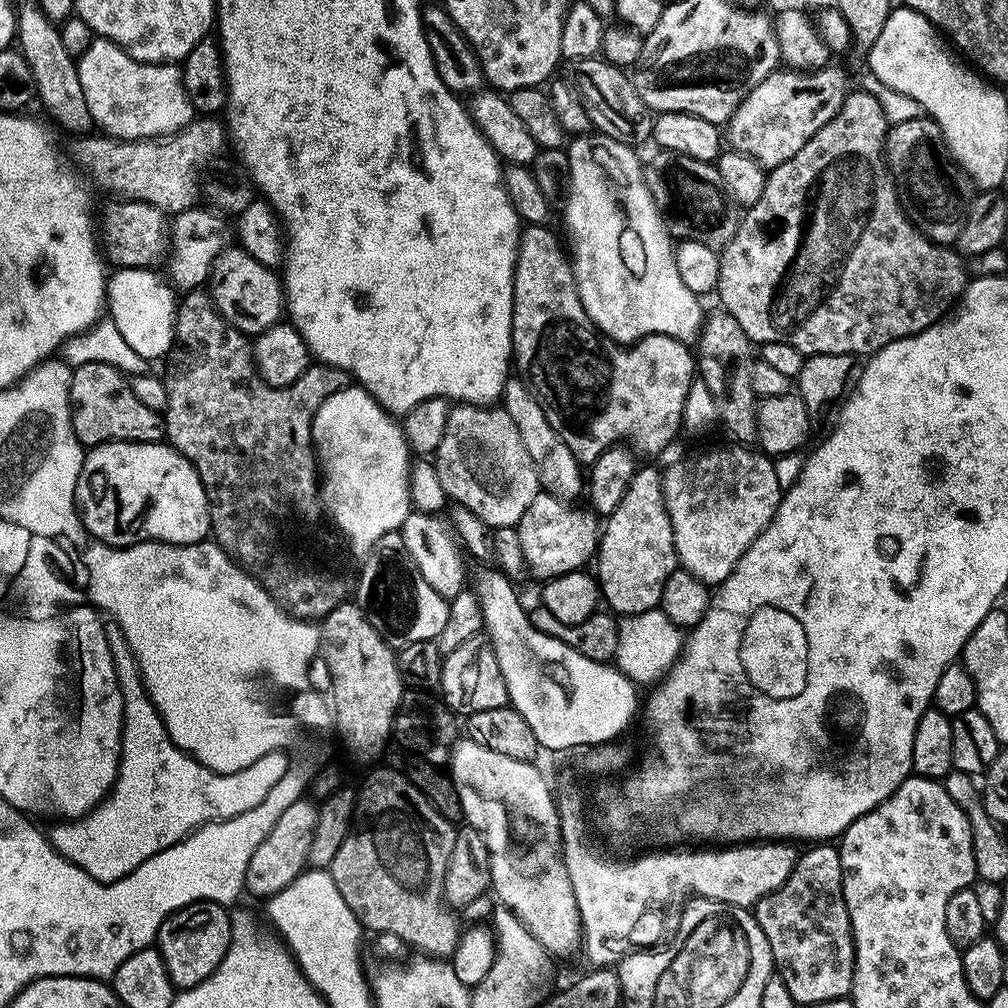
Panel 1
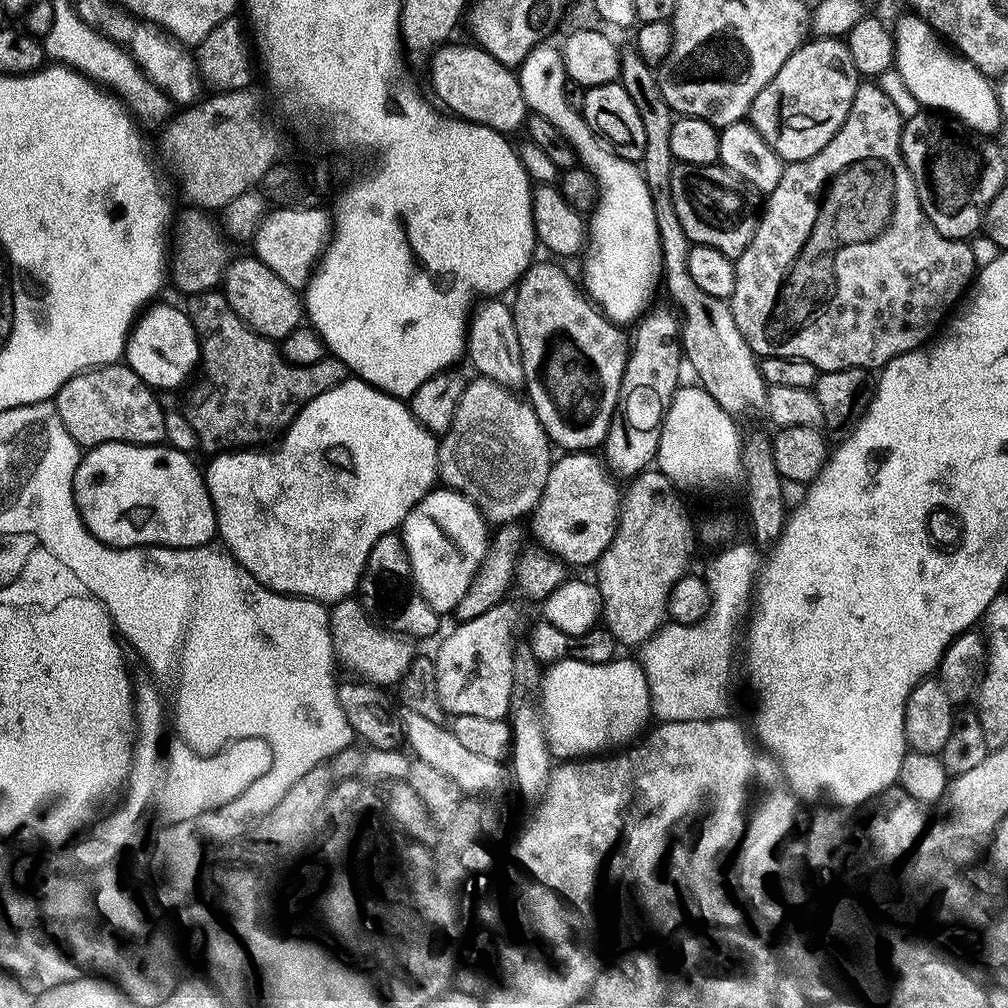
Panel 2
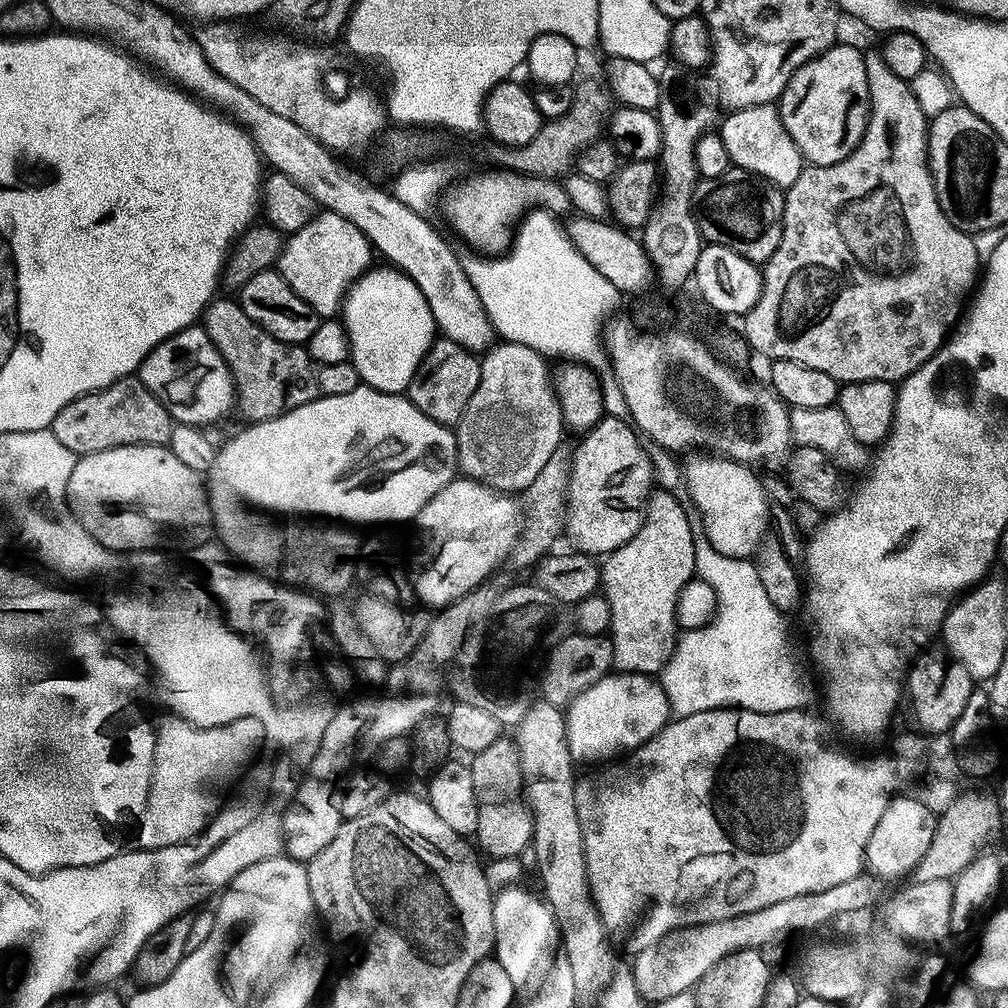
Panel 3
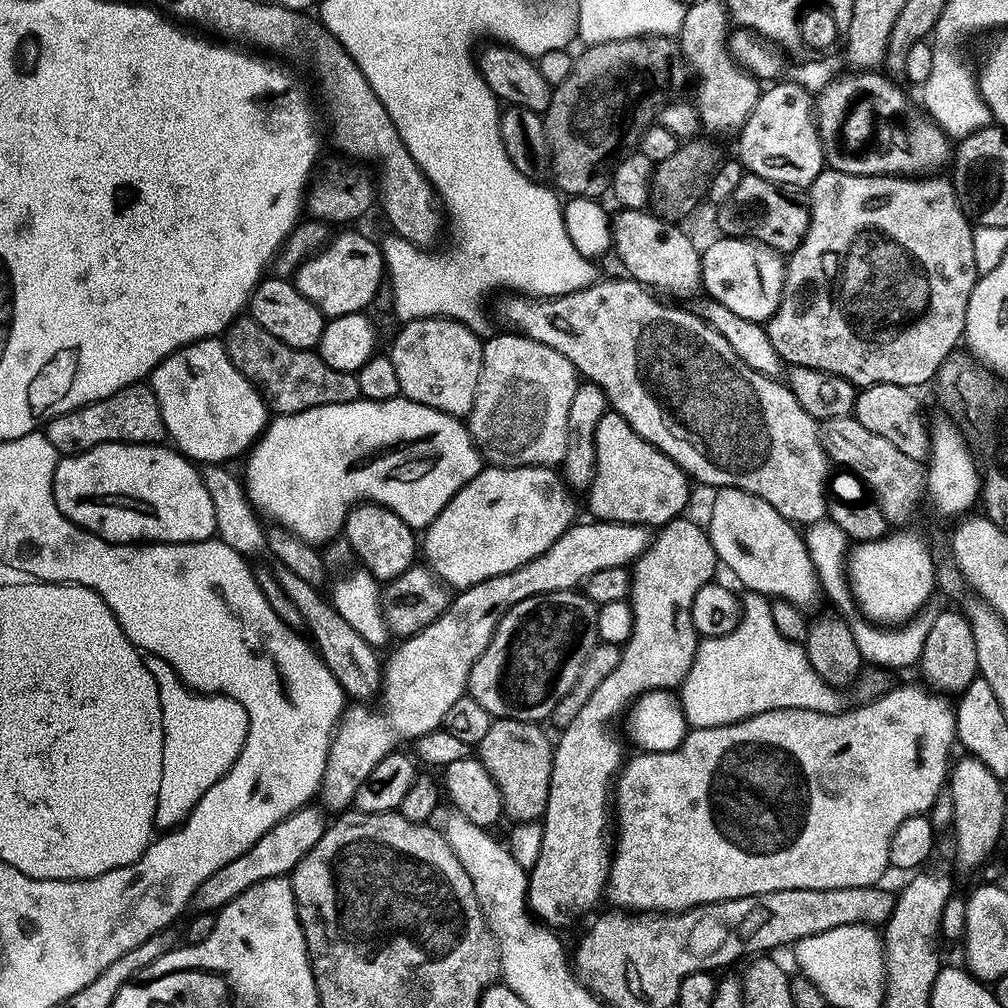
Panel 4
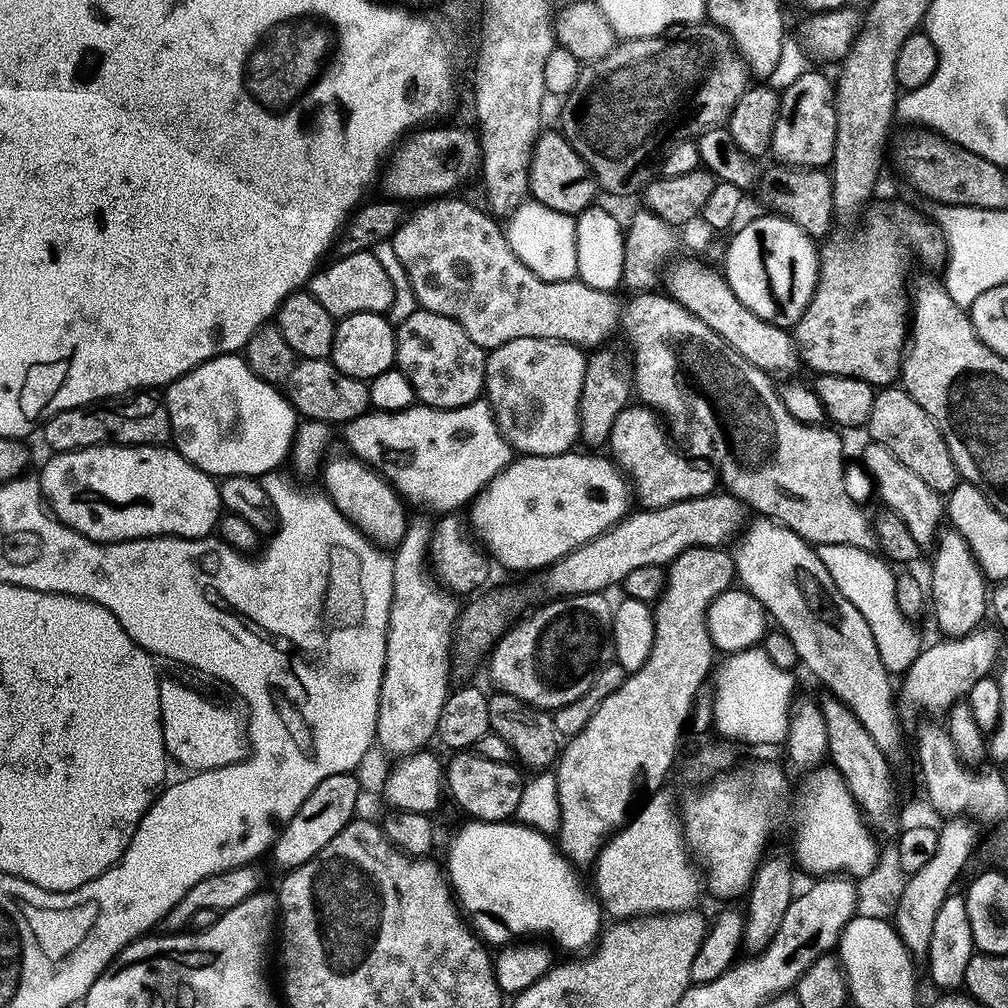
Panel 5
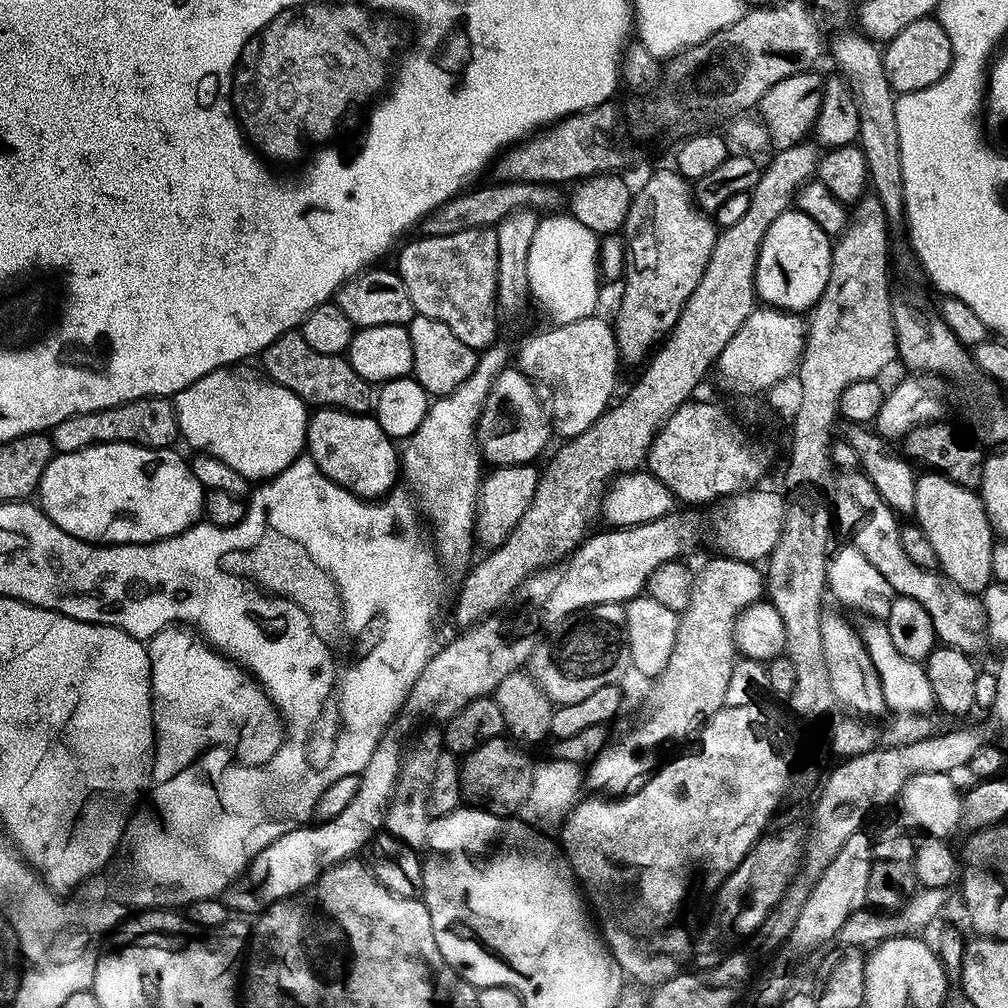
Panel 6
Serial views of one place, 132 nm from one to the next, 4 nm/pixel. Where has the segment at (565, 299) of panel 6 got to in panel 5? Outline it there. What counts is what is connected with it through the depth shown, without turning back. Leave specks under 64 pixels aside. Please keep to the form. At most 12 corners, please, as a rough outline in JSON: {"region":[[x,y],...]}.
{"region":[[528,198],[507,217],[514,254],[543,280],[576,276],[576,221]]}

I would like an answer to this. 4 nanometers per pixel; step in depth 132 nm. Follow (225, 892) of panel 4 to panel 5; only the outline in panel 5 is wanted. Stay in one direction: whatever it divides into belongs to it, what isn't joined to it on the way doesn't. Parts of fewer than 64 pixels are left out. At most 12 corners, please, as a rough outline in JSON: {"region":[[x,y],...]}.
{"region":[[353,773],[324,778],[281,827],[276,865],[299,868],[349,825]]}

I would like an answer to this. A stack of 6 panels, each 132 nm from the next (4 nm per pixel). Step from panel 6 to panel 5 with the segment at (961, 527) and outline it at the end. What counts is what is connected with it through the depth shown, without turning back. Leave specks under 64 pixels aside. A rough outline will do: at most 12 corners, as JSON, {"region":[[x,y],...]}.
{"region":[[939,533],[932,596],[939,635],[985,623],[990,584],[966,538]]}

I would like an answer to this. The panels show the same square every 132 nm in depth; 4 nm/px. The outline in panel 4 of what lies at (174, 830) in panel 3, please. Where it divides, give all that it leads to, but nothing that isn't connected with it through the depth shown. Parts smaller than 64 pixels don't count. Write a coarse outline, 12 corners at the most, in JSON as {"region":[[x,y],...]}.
{"region":[[144,656],[162,702],[156,828],[171,830],[250,739],[242,702]]}

